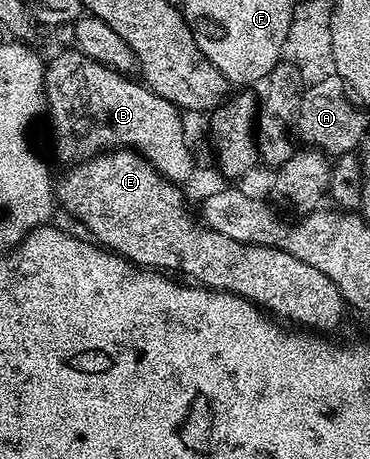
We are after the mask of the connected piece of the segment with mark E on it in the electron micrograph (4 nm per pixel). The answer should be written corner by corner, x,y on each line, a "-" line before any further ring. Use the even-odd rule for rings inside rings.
129,149
104,151
101,155
92,155
81,160
56,179
56,203
74,219
79,219
93,238
105,250
122,255
132,263
147,269
161,269
166,273
183,271
195,284
218,291
230,291
233,295
244,297
248,302
256,304
263,311
290,325
302,329
313,329
318,333
334,333
342,323
342,307
344,300
340,289
320,269
312,269
312,265
300,261
300,257
292,257
279,247
261,247
255,243
232,241
223,233
211,231
197,218
186,215
186,199
182,196
183,188
171,183
153,167
143,155

